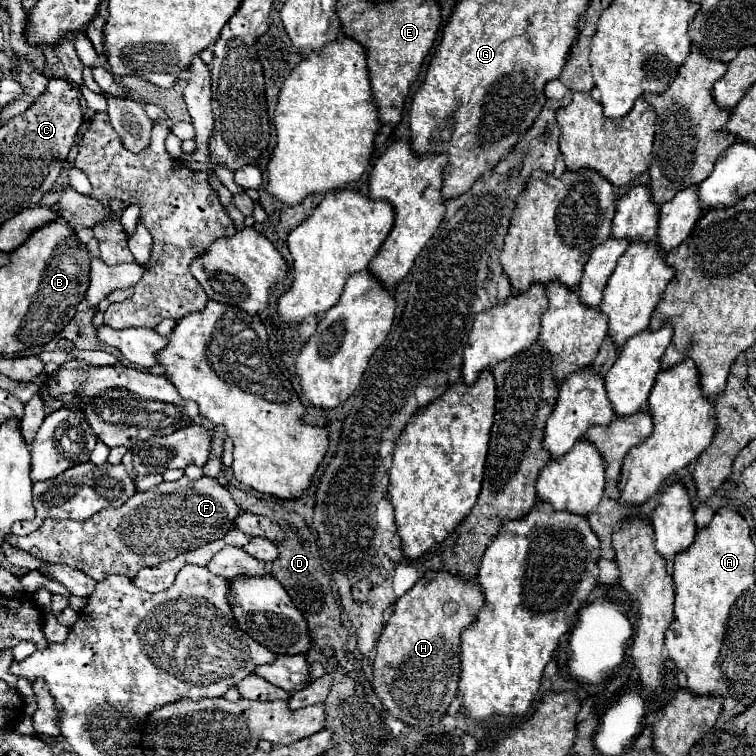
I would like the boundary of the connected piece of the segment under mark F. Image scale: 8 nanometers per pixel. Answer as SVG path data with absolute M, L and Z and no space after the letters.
M182 477L178 481L164 481L158 487L144 491L144 493L134 493L122 507L106 507L92 515L86 521L52 521L46 519L34 533L26 537L18 535L6 535L6 541L12 547L18 547L22 551L28 551L30 555L38 559L48 559L48 561L58 561L64 565L70 565L74 569L84 571L92 579L100 581L106 579L108 575L126 575L132 579L140 567L162 563L168 559L174 559L176 555L202 547L204 543L220 539L226 531L232 529L232 519L240 513L238 505L230 499L230 493L220 485L218 479L202 477L198 481L190 481L188 477Z

